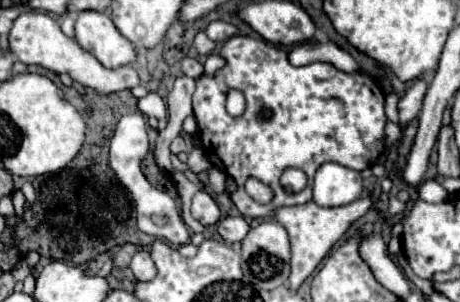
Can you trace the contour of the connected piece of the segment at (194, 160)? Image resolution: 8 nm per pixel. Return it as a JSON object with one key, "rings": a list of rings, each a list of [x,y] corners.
{"rings":[[[195,147],[195,149],[189,153],[187,165],[191,167],[191,171],[193,171],[193,173],[201,173],[201,171],[205,171],[205,169],[209,169],[209,167],[211,167],[209,159],[203,155],[203,151],[201,151],[199,147]]]}

